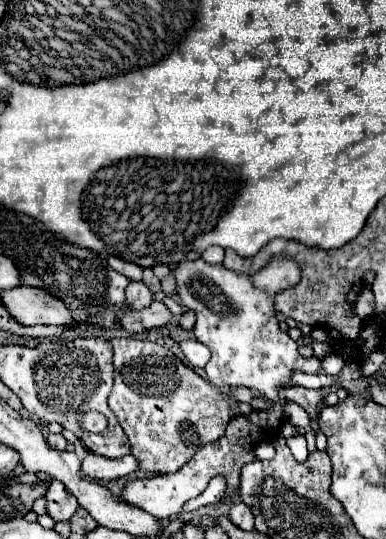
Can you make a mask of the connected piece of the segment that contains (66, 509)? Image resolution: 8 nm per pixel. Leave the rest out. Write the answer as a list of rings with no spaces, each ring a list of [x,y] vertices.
[[[52,480],[50,490],[46,494],[46,514],[54,522],[64,522],[64,520],[68,522],[76,510],[78,510],[78,502],[74,500],[74,496],[66,492],[66,486],[62,482]]]

